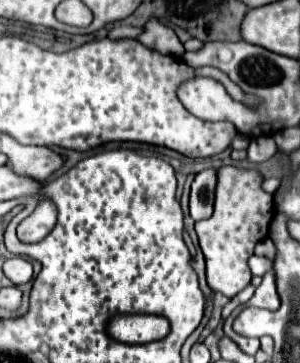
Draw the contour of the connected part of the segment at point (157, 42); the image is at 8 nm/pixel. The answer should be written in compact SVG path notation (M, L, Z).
M151 18L145 24L143 32L137 36L137 42L165 56L181 56L185 52L183 44L179 44L177 34L169 26L161 24L157 18Z

